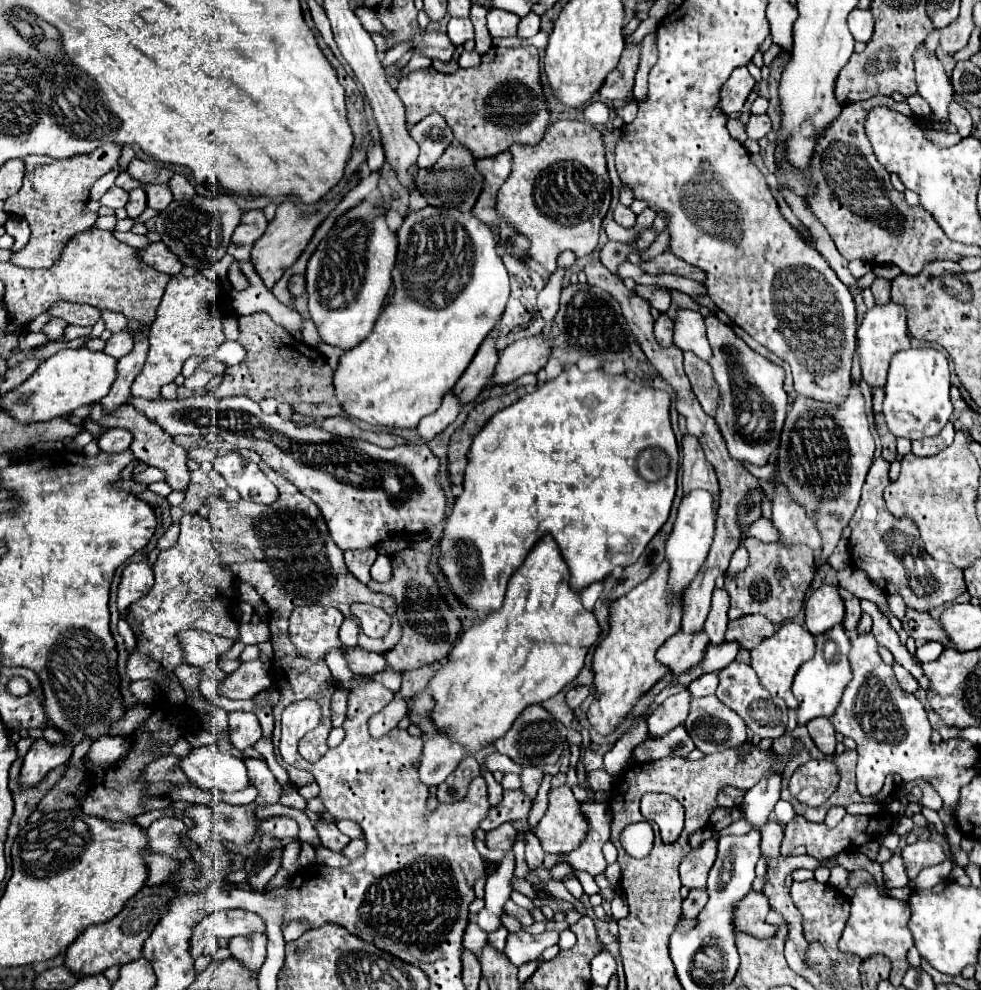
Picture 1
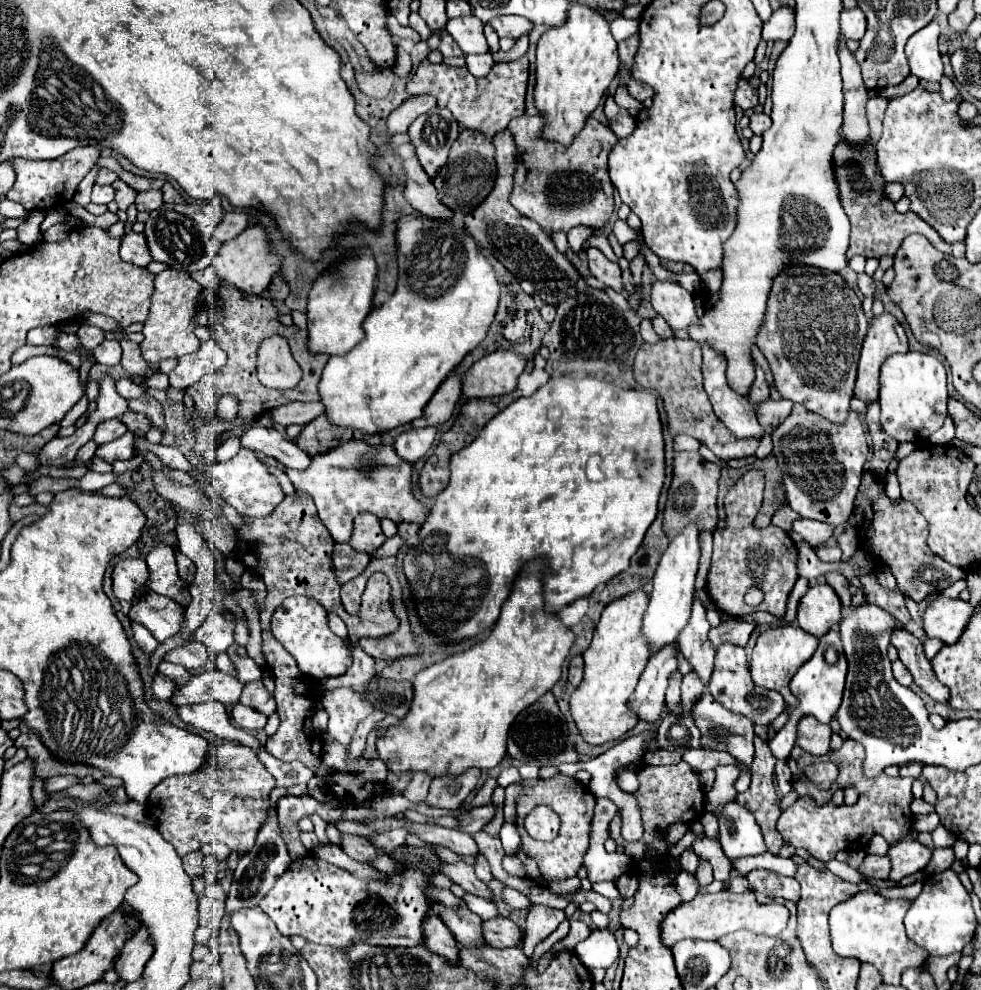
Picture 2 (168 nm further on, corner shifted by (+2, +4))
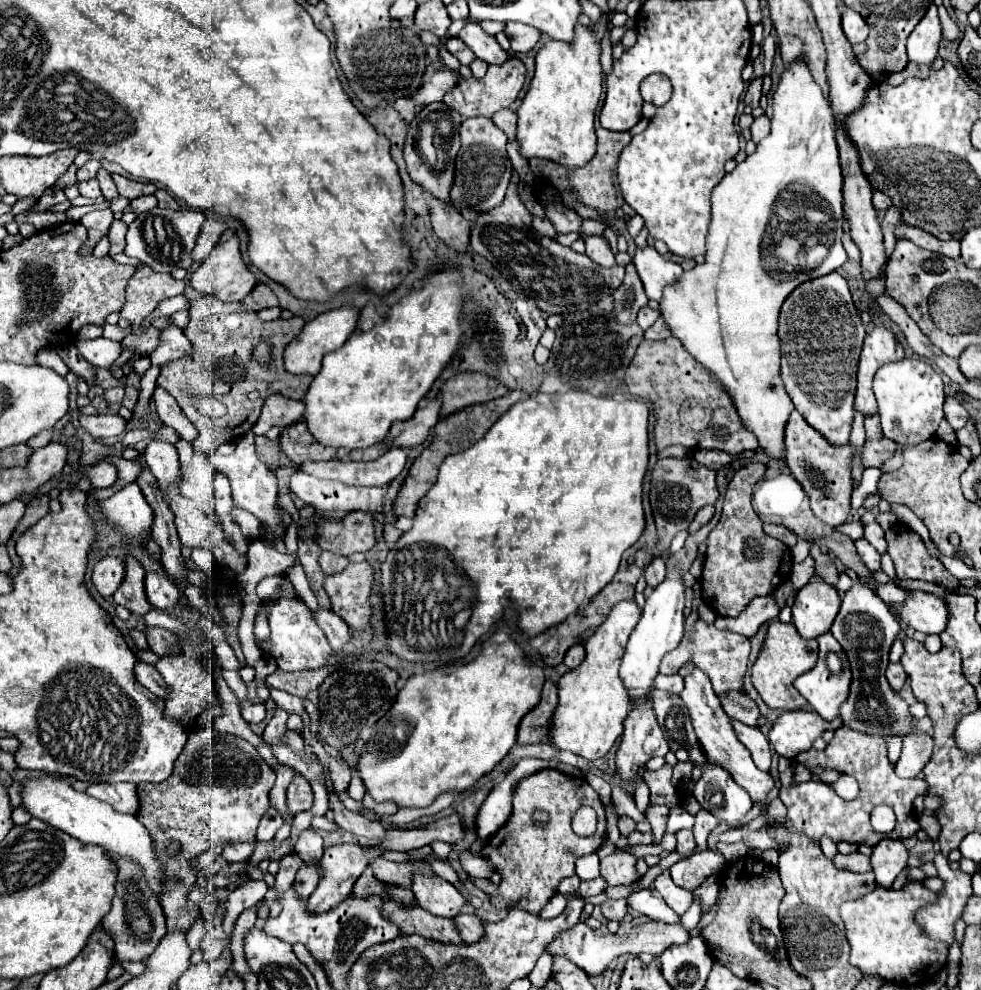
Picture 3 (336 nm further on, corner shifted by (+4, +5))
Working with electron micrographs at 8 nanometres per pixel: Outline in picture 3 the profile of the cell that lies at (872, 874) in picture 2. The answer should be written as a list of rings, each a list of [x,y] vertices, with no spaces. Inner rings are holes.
[[[859,851],[855,853],[837,853],[833,857],[833,865],[837,865],[837,869],[847,869],[847,871],[853,871],[853,873],[867,873],[871,871],[871,861],[869,857],[861,855]]]

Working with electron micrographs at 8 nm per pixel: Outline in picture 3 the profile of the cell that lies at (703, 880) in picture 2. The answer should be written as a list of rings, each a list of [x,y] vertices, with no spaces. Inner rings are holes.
[[[701,809],[701,811],[695,815],[693,835],[695,835],[695,841],[697,841],[697,849],[699,849],[699,851],[707,849],[707,837],[709,837],[711,829],[715,829],[717,825],[719,825],[719,821],[717,821],[707,809]]]

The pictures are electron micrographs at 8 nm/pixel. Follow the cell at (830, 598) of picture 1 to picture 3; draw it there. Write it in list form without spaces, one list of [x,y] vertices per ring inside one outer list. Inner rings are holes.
[[[823,581],[807,583],[795,597],[793,625],[805,639],[819,637],[831,629],[835,615],[839,613],[841,597],[833,585]]]

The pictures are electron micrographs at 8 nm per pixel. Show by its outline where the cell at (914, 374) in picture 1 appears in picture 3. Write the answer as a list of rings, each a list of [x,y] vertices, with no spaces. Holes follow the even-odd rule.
[[[901,359],[883,365],[873,379],[873,391],[879,403],[879,417],[883,435],[899,445],[919,445],[935,435],[943,419],[943,381],[941,375],[925,361]]]

